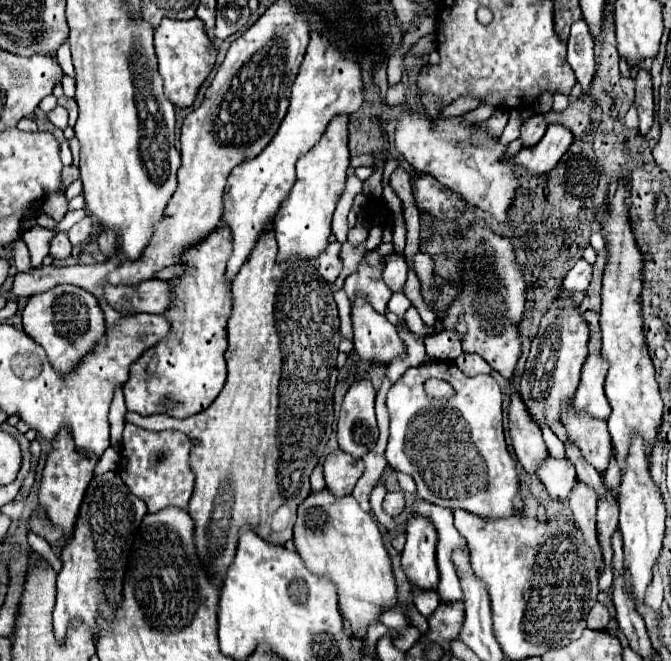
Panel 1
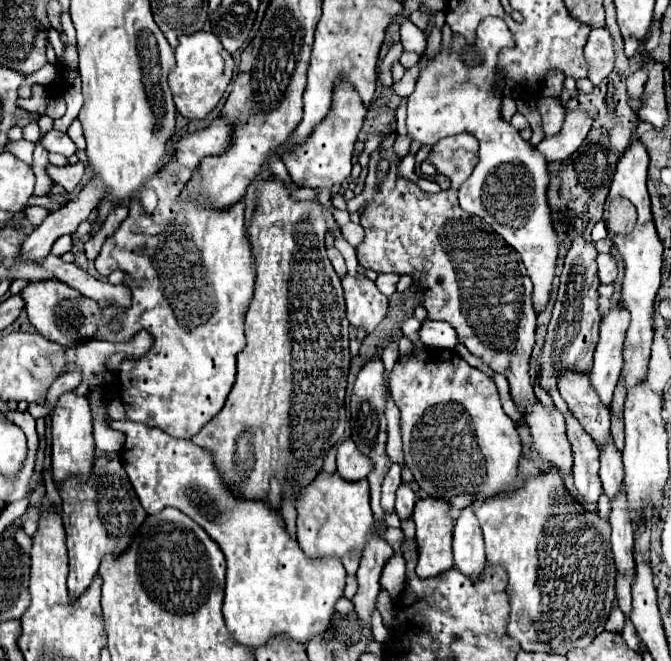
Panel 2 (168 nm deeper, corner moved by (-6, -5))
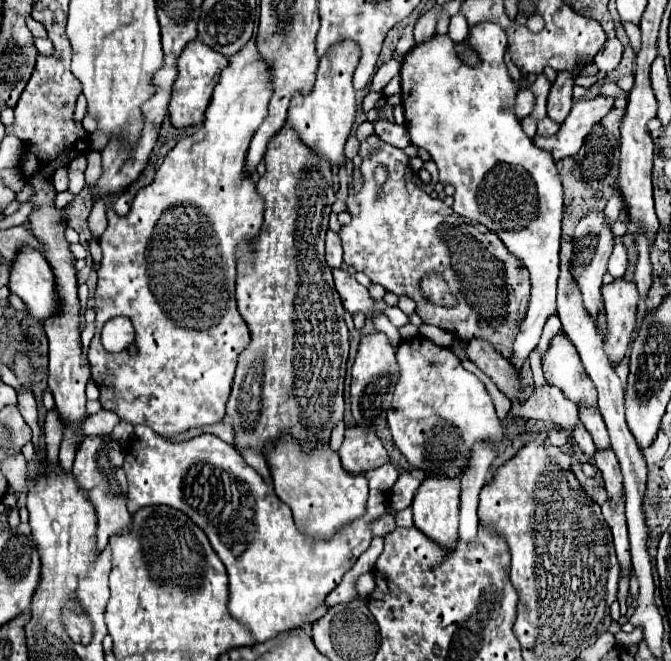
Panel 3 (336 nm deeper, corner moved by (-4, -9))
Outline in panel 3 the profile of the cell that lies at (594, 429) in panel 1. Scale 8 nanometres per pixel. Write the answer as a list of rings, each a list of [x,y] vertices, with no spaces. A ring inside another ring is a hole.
[[[556,335],[550,341],[550,349],[542,359],[544,377],[550,385],[558,387],[566,399],[574,401],[574,405],[592,405],[596,407],[594,383],[588,373],[582,369],[582,361],[566,335]]]

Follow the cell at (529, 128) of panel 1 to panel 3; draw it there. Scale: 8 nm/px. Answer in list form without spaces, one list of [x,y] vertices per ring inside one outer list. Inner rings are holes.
[[[560,71],[548,95],[548,117],[556,123],[564,123],[572,107],[572,85],[576,71]]]

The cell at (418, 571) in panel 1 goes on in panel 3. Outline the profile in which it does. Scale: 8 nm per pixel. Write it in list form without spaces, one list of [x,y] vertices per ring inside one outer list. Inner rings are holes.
[[[430,477],[422,481],[418,493],[412,501],[414,525],[434,543],[438,543],[446,553],[452,553],[458,543],[458,507],[460,507],[460,481],[446,477]]]

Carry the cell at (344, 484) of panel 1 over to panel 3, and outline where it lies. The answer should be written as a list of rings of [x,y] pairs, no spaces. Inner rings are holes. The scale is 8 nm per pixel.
[[[360,427],[346,429],[344,443],[338,455],[340,455],[342,467],[354,475],[362,475],[388,461],[388,453],[382,441],[372,431],[366,431]]]

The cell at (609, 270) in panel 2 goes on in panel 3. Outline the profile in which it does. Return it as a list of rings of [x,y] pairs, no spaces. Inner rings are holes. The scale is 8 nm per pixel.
[[[616,241],[614,245],[614,251],[610,255],[610,261],[608,261],[608,273],[614,277],[614,279],[620,279],[626,271],[626,265],[628,265],[628,257],[626,257],[626,247]]]

